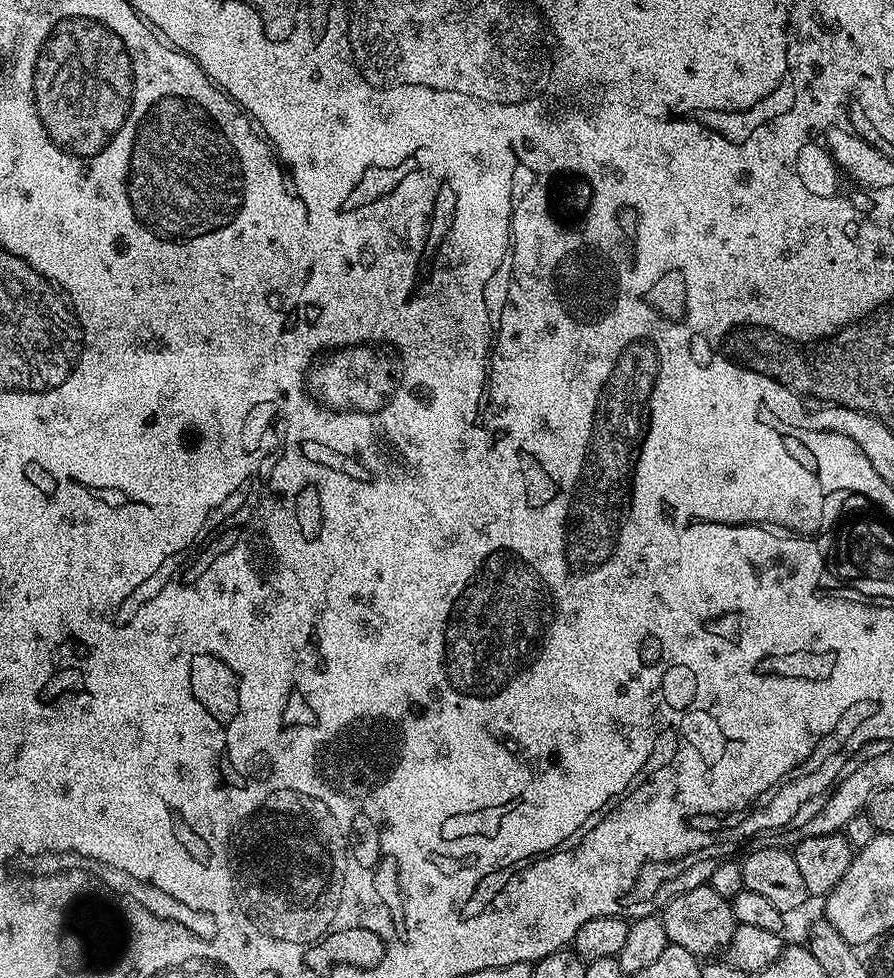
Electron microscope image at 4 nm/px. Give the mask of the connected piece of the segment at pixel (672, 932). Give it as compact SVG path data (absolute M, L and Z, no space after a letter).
M701 882L673 896L663 905L662 919L668 935L668 943L683 946L685 950L690 950L690 954L701 958L715 957L712 955L719 948L721 951L728 945L736 933L737 923L731 903L726 898L722 898L722 894L715 892L708 882Z

